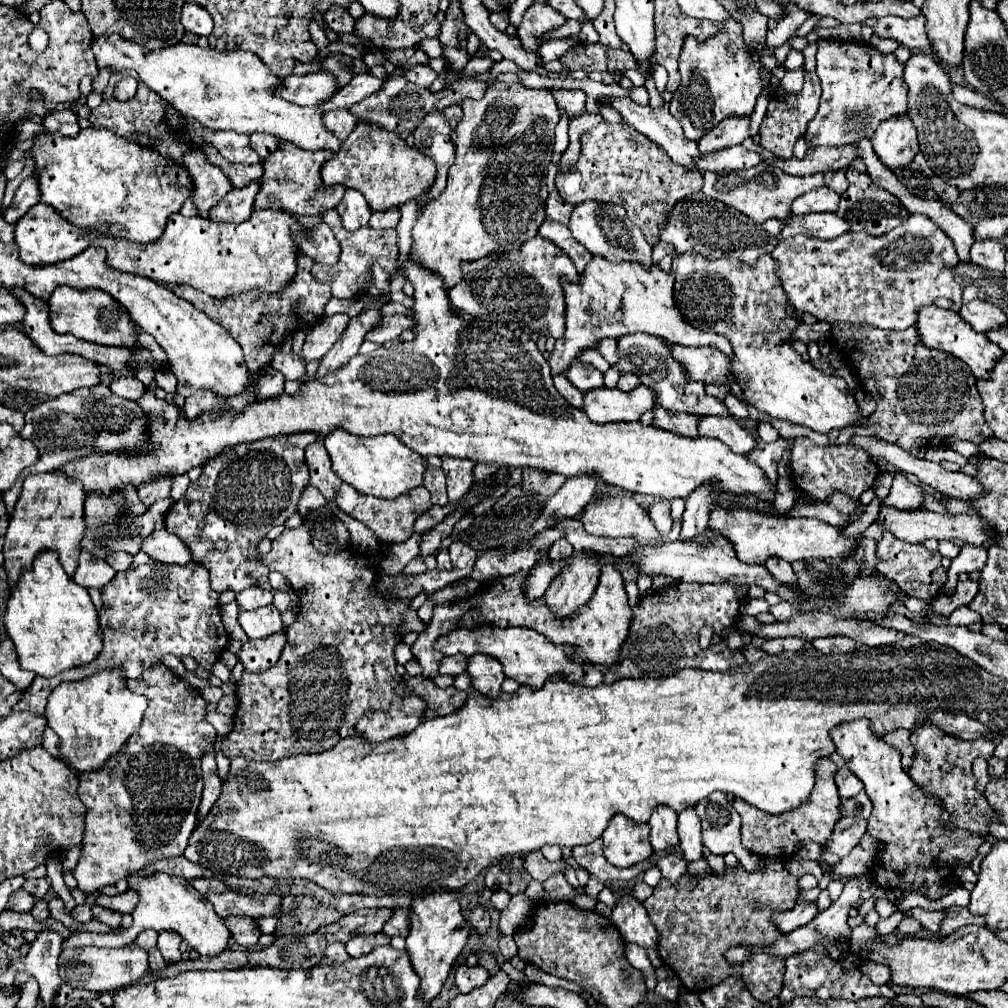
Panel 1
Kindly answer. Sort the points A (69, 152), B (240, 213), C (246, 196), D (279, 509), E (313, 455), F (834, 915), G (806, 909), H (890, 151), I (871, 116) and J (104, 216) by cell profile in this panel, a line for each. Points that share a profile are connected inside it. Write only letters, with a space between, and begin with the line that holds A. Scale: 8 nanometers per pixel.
A J
B C
D
E
F
G
H
I

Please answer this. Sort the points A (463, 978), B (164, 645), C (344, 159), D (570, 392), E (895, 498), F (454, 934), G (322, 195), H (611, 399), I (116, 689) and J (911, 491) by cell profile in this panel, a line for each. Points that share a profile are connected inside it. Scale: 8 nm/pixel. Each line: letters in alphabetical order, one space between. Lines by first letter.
A
B
C
D
E J
F
G
H
I

